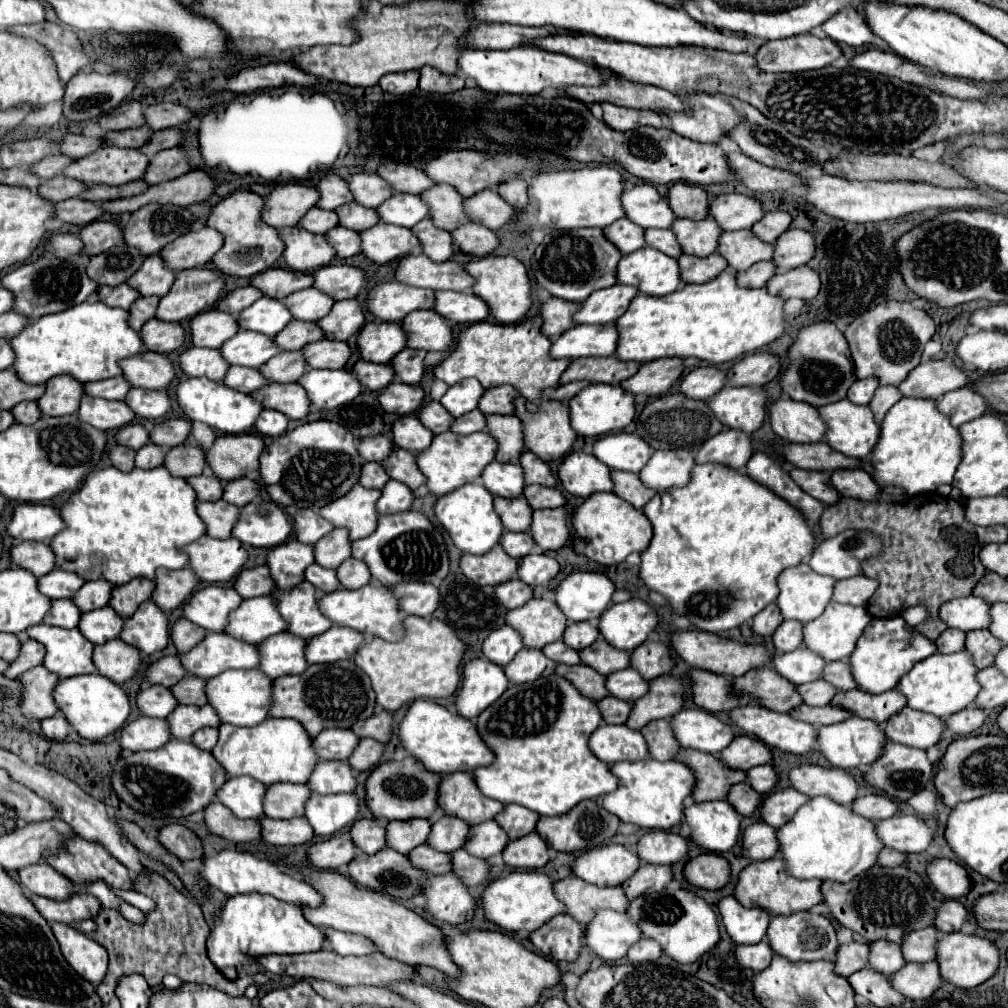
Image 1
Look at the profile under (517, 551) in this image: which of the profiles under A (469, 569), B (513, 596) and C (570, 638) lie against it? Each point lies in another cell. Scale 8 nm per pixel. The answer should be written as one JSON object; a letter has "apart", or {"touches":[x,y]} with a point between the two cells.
{"A":{"touches":[507,552]},"B":"apart","C":"apart"}

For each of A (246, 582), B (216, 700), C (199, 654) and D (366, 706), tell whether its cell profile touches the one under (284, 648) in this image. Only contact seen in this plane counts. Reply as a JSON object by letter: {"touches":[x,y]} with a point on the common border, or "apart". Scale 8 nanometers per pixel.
{"A":"apart","B":{"touches":[265,674]},"C":{"touches":[259,655]},"D":{"touches":[292,674]}}

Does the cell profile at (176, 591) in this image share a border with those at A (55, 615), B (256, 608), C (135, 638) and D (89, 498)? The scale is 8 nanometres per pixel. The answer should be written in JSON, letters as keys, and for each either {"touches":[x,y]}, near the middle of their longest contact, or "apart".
{"A":"apart","B":"apart","C":{"touches":[159,606]},"D":{"touches":[168,569]}}

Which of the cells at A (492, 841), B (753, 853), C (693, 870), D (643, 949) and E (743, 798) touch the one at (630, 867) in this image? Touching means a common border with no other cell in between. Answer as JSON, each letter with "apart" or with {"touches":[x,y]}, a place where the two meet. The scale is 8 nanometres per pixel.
{"A":"apart","B":"apart","C":"apart","D":"apart","E":"apart"}

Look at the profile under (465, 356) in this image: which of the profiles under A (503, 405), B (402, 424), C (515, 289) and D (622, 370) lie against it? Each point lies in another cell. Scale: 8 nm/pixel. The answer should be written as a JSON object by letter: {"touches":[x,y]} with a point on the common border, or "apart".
{"A":{"touches":[505,384]},"B":"apart","C":{"touches":[511,323]},"D":{"touches":[563,372]}}

